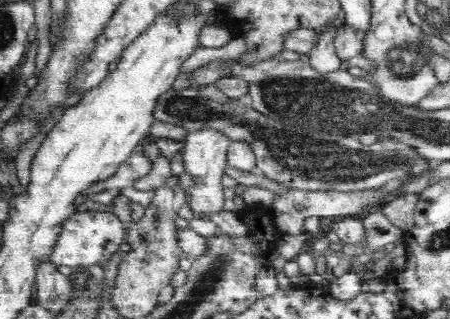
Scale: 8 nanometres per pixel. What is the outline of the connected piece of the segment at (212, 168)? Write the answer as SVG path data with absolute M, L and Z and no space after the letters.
M204 127L199 131L192 131L186 137L185 168L189 170L194 179L194 187L190 190L187 202L197 214L209 214L223 211L223 186L221 179L228 164L228 150L232 144L231 139L217 129Z

